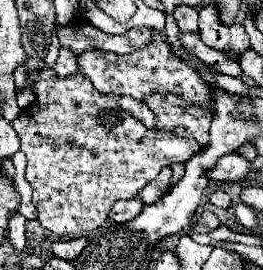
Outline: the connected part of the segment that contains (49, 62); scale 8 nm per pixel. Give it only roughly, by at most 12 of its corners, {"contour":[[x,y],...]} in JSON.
{"contour":[[53,30],[53,40],[44,62],[47,68],[53,68],[59,54],[57,30]]}

